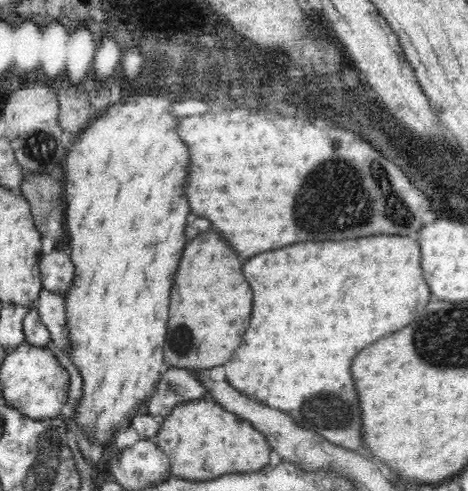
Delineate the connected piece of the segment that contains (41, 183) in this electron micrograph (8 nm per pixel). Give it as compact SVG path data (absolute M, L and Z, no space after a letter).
M34 172L24 176L20 189L39 232L52 236L56 246L65 247L64 208L56 181L42 172Z

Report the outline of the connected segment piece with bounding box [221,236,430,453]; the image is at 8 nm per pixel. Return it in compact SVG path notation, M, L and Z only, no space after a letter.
M364 236L340 242L300 242L252 256L242 270L254 290L252 320L232 360L221 365L224 378L248 398L288 412L302 428L317 432L342 448L364 453L360 408L350 364L346 362L356 350L408 326L416 312L426 308L430 290L420 268L418 240L410 236Z

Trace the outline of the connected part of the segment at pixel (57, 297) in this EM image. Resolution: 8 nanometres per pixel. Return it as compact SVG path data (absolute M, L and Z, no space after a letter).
M42 287L36 310L47 327L51 340L60 350L66 352L70 344L68 344L68 326L65 324L64 296Z

